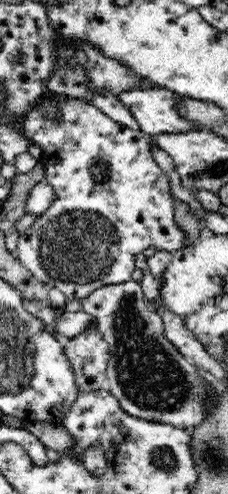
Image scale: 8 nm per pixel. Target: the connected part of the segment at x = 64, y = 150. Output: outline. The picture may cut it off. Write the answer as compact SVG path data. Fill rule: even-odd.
M57 95L58 106L60 106L60 121L52 123L49 119L45 118L45 113L41 110L41 104L36 103L33 109L25 114L24 132L28 136L28 140L32 141L34 145L38 145L44 151L43 158L40 163L44 166L45 180L52 184L54 188L55 198L49 205L49 208L36 217L34 223L19 235L17 241L16 256L21 261L21 264L30 270L30 273L38 280L41 281L46 287L59 289L67 299L84 299L100 289L100 287L116 285L116 283L126 283L132 280L132 273L136 269L136 255L139 255L148 249L154 247L157 251L175 252L188 246L187 235L180 225L176 223L175 219L175 203L171 187L169 184L168 176L162 171L162 168L154 161L149 145L151 136L144 134L139 129L130 129L114 121L108 117L101 109L98 109L94 104L84 98L74 98Z

